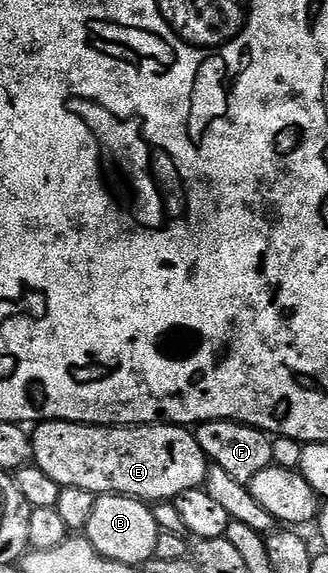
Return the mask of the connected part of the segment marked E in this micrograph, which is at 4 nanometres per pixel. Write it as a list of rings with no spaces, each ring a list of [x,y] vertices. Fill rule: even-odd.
[[[50,420],[49,422],[37,422],[31,427],[30,441],[32,444],[32,462],[38,468],[42,468],[42,472],[46,472],[46,476],[50,476],[50,480],[55,480],[62,488],[65,486],[69,486],[70,488],[86,488],[86,492],[94,492],[98,496],[101,494],[121,494],[127,498],[139,498],[141,502],[159,504],[161,502],[172,502],[179,494],[187,490],[199,490],[208,481],[208,472],[210,469],[208,457],[202,452],[195,433],[191,429],[182,426],[171,424],[153,424],[151,426],[91,426],[85,422]]]

